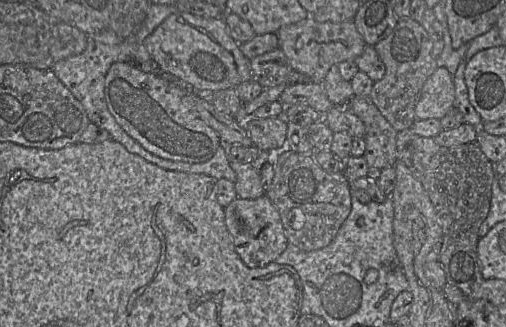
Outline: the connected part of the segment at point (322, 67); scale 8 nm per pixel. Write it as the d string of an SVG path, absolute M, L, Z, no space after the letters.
M311 16L277 31L279 47L284 52L290 66L310 78L313 83L320 83L326 73L344 60L355 59L364 48L365 41L353 19L341 23L318 22Z

